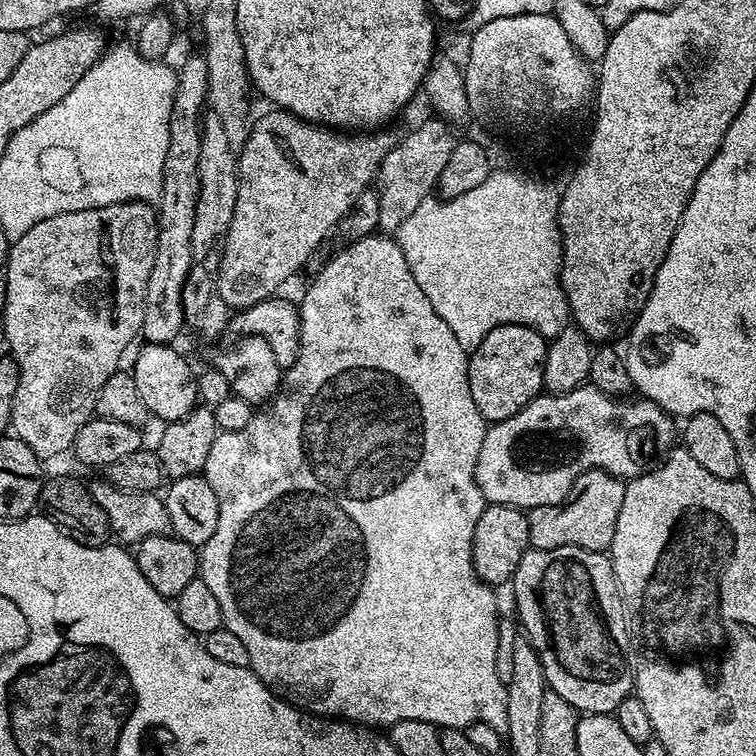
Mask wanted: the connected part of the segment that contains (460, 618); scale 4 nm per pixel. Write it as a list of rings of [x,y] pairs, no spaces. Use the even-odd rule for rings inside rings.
[[[364,234],[359,238],[361,240],[354,241],[349,248],[342,249],[313,278],[312,285],[309,286],[308,293],[304,296],[304,301],[299,301],[300,353],[295,362],[283,373],[279,391],[264,408],[266,409],[265,412],[257,411],[250,418],[250,422],[246,422],[246,426],[242,426],[240,430],[217,431],[214,446],[210,446],[210,458],[206,458],[206,466],[202,475],[210,482],[214,494],[218,494],[220,517],[218,518],[218,530],[202,545],[202,551],[199,553],[200,570],[198,576],[199,579],[206,582],[206,586],[210,586],[210,591],[218,598],[218,606],[222,606],[223,627],[228,628],[230,634],[238,634],[238,639],[246,645],[246,651],[250,653],[248,667],[251,668],[252,673],[275,696],[288,701],[289,704],[294,704],[297,708],[321,718],[343,718],[349,722],[359,722],[364,726],[380,726],[376,724],[391,726],[397,724],[400,720],[418,718],[435,724],[441,729],[465,729],[470,722],[484,720],[490,726],[494,726],[494,730],[504,734],[508,731],[508,714],[506,712],[508,686],[502,682],[502,678],[498,678],[498,666],[496,665],[498,626],[500,625],[498,615],[496,616],[496,596],[492,593],[495,591],[489,585],[477,578],[472,565],[474,526],[478,526],[478,518],[484,513],[486,507],[484,495],[481,494],[476,481],[478,450],[482,450],[486,421],[482,418],[478,406],[474,406],[474,398],[470,398],[470,382],[468,381],[469,353],[460,345],[458,338],[454,338],[454,330],[450,330],[450,326],[446,326],[446,322],[442,322],[442,318],[438,318],[434,306],[430,306],[430,298],[426,298],[422,286],[418,286],[418,282],[410,270],[405,249],[401,245],[399,248],[392,241],[393,237],[388,234]]]

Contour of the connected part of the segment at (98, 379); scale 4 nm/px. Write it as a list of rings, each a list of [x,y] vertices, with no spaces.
[[[138,200],[124,201],[127,208],[136,208],[139,204],[140,212],[136,212],[136,216],[140,216],[140,220],[144,221],[145,224],[142,226],[131,224],[132,216],[128,216],[128,220],[114,218],[114,204],[111,204],[105,208],[54,214],[50,218],[30,226],[30,230],[26,230],[26,234],[22,234],[22,238],[11,241],[8,250],[8,266],[2,276],[6,282],[6,302],[2,305],[2,312],[4,312],[2,330],[8,339],[10,355],[16,360],[16,365],[20,368],[20,377],[18,378],[18,394],[14,394],[14,410],[12,411],[10,428],[15,435],[20,437],[22,442],[26,442],[26,446],[30,446],[30,450],[34,450],[36,456],[41,458],[60,456],[67,448],[69,451],[75,445],[78,430],[82,430],[82,426],[86,426],[86,422],[93,419],[98,394],[102,390],[102,386],[106,386],[106,378],[110,378],[110,374],[114,374],[121,367],[120,355],[140,336],[142,314],[144,313],[144,291],[156,250],[158,216],[151,203]]]

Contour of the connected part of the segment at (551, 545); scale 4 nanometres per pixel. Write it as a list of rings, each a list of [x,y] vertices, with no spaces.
[[[590,468],[570,486],[560,504],[527,509],[528,543],[538,550],[554,550],[558,546],[578,546],[607,553],[612,546],[618,510],[622,510],[625,481],[619,476]]]

